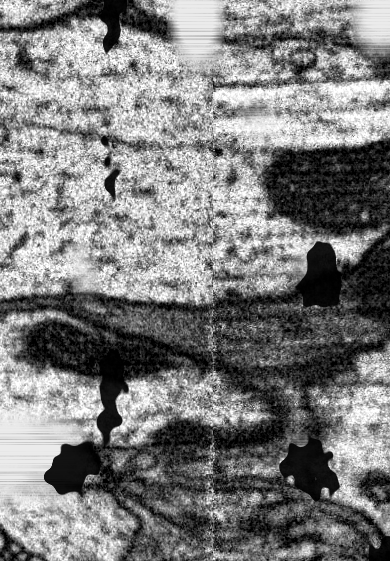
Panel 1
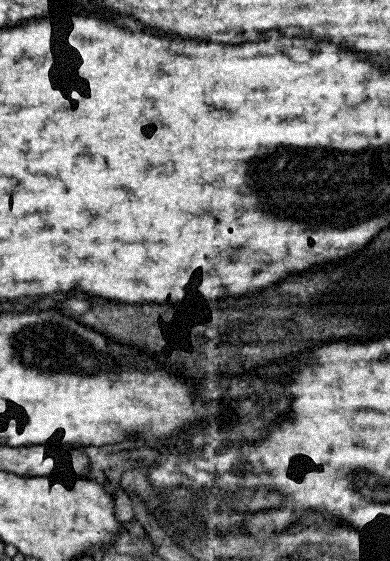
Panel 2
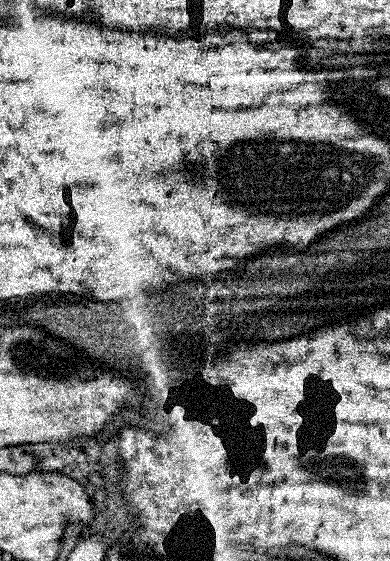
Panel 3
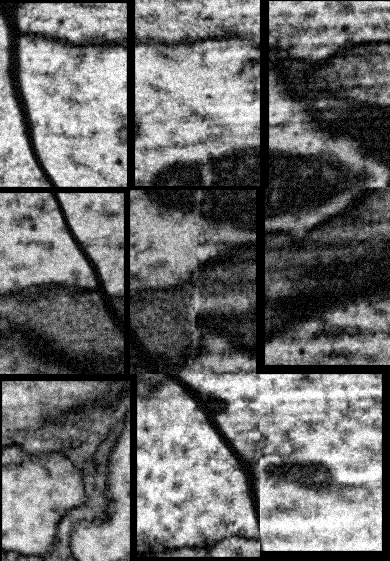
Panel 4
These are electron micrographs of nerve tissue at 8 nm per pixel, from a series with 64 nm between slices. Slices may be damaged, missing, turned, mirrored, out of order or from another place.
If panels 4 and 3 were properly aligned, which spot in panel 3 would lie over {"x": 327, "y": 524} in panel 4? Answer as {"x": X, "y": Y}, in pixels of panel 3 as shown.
{"x": 347, "y": 523}

